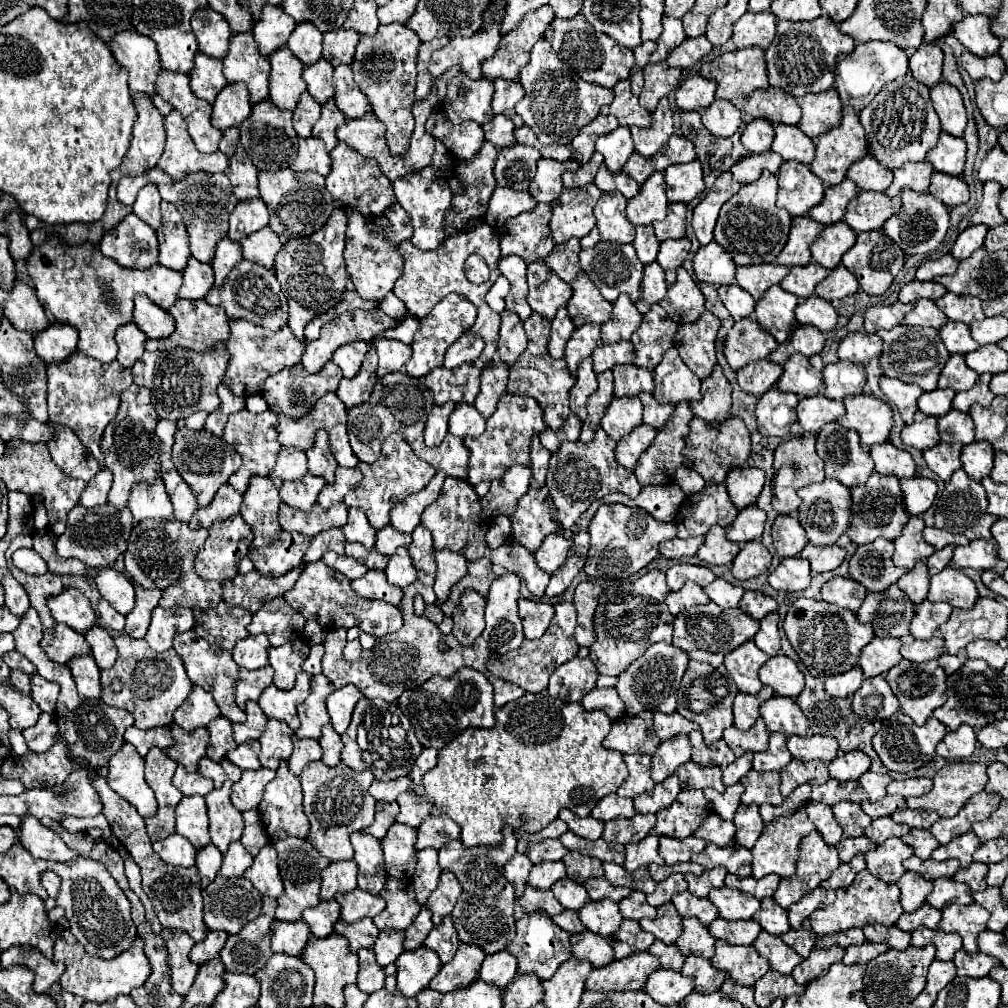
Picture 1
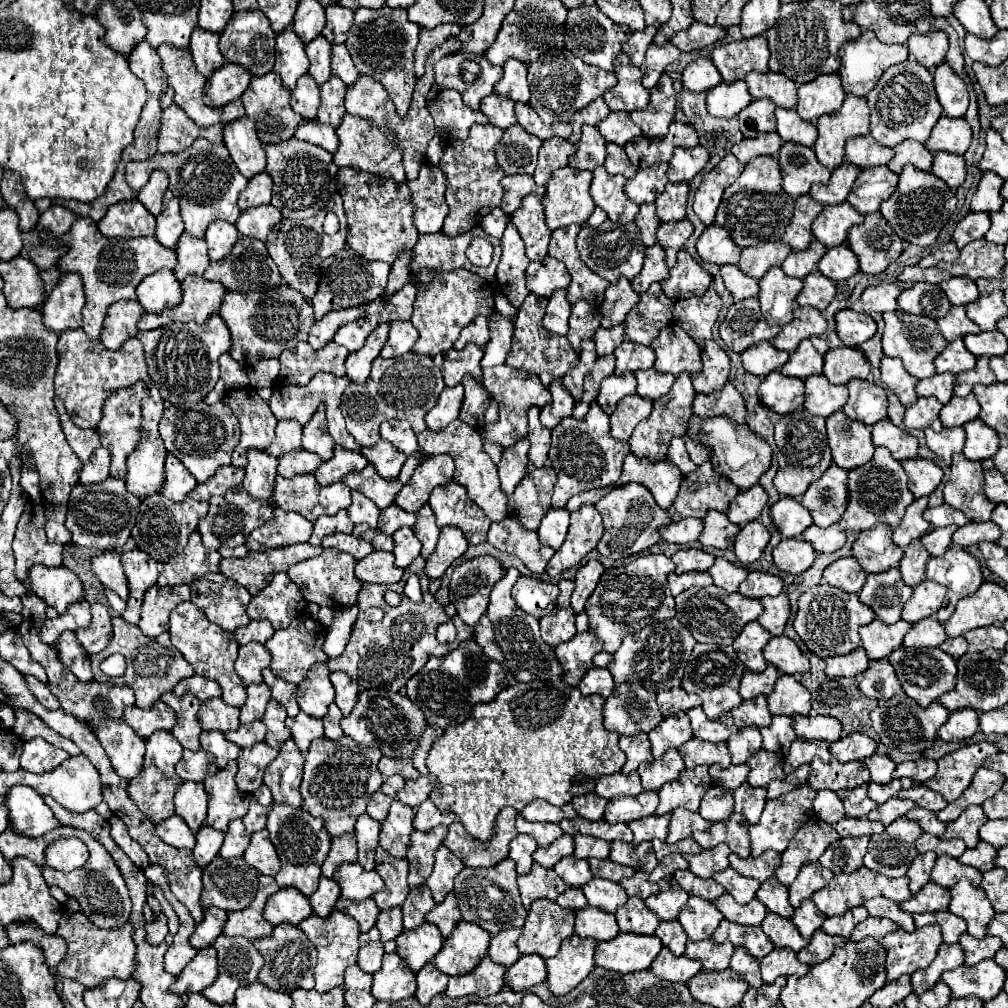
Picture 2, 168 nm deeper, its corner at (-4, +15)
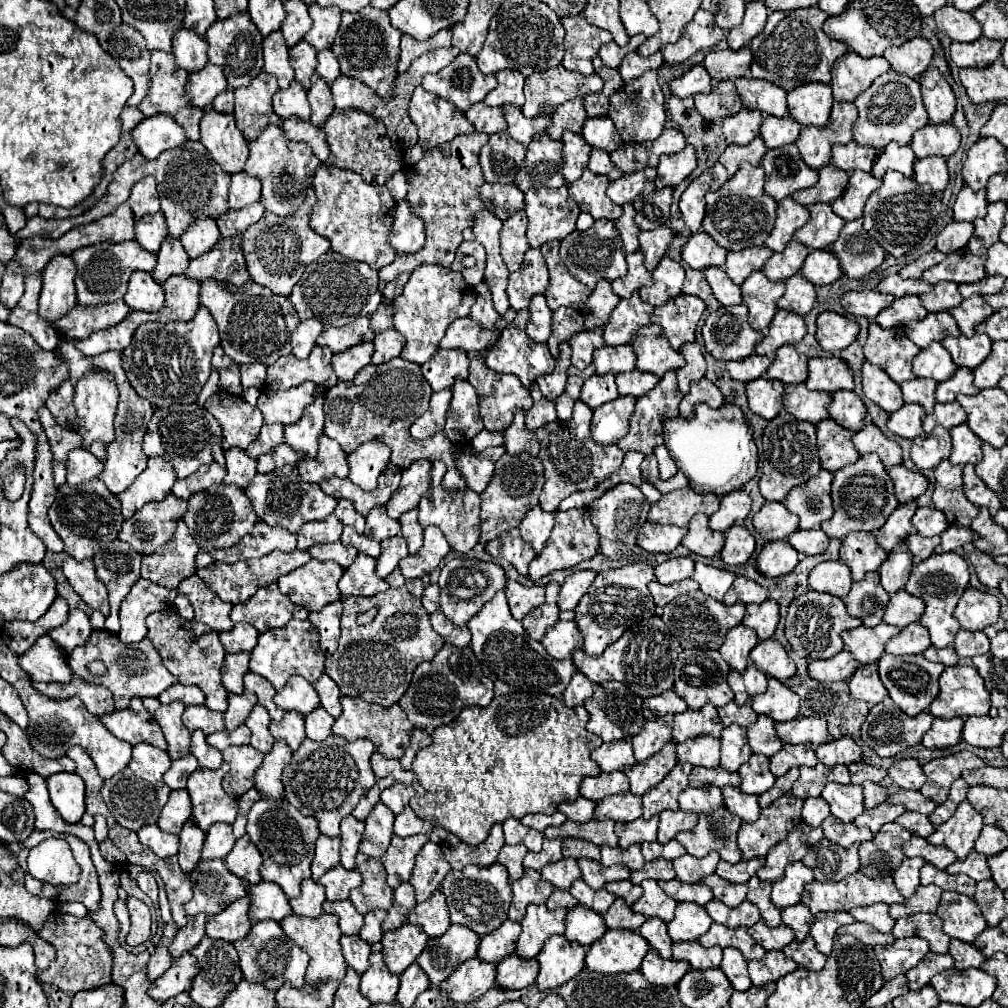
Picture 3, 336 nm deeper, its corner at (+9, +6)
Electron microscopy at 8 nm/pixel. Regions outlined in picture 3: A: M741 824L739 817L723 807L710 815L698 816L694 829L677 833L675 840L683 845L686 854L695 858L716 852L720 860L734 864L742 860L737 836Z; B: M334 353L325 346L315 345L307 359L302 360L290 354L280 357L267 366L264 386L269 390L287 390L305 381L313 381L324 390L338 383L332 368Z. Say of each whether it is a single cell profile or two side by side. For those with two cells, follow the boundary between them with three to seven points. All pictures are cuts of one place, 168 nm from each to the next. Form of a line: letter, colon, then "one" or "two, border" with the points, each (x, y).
A: one
B: one

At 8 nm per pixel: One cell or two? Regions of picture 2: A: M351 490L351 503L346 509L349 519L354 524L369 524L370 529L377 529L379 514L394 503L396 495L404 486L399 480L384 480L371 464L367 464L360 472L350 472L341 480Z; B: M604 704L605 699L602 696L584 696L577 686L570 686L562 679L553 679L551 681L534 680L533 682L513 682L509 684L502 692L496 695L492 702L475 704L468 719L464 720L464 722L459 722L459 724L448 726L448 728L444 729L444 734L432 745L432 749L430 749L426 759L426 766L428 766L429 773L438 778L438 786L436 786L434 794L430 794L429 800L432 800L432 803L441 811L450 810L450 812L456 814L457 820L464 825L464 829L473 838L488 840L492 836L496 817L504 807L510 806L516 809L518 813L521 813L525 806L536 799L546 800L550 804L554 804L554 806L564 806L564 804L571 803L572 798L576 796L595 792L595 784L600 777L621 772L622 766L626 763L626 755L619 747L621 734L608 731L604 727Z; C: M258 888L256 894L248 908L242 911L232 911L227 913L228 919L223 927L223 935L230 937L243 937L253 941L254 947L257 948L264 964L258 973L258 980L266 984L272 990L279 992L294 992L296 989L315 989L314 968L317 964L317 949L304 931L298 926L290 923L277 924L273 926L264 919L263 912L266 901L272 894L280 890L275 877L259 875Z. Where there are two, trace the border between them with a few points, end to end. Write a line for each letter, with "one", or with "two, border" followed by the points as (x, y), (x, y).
A: two, border (351, 491), (354, 489), (360, 491), (381, 510)
B: one
C: two, border (273, 926), (270, 935), (256, 938), (253, 941)

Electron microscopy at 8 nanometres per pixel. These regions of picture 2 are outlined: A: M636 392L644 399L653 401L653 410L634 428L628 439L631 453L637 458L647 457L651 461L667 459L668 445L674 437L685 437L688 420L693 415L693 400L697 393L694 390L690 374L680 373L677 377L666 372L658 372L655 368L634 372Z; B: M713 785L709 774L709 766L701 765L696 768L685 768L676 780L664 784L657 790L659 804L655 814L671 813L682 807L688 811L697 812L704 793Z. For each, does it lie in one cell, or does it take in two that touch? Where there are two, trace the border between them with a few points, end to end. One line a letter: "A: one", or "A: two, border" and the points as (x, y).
A: two, border (676, 377), (665, 393), (652, 400)
B: one

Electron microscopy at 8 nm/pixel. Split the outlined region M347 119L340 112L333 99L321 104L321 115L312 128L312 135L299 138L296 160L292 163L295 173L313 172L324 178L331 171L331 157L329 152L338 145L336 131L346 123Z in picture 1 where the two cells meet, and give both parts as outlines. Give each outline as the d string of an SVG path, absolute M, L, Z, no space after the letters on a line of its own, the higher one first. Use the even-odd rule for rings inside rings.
M334 98L330 99L327 103L321 104L320 119L314 124L311 136L321 139L321 142L324 142L326 152L330 152L339 143L336 131L346 121L345 115L336 106Z
M316 137L299 138L296 160L292 163L295 173L313 172L324 178L331 171L331 157L324 142Z

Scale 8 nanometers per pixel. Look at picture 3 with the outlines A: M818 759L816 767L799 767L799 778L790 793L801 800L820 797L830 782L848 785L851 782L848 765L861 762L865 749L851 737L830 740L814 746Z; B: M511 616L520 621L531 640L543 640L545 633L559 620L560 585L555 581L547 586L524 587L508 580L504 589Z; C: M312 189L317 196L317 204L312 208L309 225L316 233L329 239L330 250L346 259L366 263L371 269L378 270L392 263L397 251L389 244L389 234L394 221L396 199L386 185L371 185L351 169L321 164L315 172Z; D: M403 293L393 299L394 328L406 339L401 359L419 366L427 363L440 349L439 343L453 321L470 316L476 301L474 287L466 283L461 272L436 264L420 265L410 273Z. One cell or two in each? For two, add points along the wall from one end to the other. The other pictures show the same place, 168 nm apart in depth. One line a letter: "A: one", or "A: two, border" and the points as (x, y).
A: two, border (818, 762), (820, 761), (827, 766), (837, 764), (845, 764), (847, 766)
B: two, border (545, 586), (543, 601), (520, 621)
C: one
D: one

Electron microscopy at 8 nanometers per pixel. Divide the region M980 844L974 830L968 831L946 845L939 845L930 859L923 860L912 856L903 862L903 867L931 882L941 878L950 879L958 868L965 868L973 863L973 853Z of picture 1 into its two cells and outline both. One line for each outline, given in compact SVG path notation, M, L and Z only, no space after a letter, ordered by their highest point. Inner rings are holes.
M974 830L968 831L963 835L959 835L956 839L952 839L946 845L939 845L932 852L931 859L935 861L946 861L946 859L958 859L961 868L968 867L973 863L973 853L980 847L981 841L974 833Z
M912 856L903 862L903 867L908 871L913 871L927 879L934 882L936 879L953 878L956 874L956 870L961 868L960 861L958 859L946 859L946 861L935 861L935 859L919 859L916 856Z

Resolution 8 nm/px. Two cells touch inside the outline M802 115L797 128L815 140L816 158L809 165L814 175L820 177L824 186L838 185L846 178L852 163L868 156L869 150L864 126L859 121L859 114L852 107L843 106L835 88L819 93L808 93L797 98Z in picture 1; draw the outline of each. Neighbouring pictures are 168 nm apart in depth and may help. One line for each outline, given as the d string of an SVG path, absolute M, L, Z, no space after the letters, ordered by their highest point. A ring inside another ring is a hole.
M835 88L808 93L797 98L797 103L802 111L797 128L812 140L817 140L824 132L839 127L844 106Z
M844 106L843 117L839 127L824 132L815 140L815 145L816 158L809 166L814 175L822 179L825 187L838 185L838 183L847 179L846 173L852 163L869 154L864 126L859 121L859 114L849 106Z

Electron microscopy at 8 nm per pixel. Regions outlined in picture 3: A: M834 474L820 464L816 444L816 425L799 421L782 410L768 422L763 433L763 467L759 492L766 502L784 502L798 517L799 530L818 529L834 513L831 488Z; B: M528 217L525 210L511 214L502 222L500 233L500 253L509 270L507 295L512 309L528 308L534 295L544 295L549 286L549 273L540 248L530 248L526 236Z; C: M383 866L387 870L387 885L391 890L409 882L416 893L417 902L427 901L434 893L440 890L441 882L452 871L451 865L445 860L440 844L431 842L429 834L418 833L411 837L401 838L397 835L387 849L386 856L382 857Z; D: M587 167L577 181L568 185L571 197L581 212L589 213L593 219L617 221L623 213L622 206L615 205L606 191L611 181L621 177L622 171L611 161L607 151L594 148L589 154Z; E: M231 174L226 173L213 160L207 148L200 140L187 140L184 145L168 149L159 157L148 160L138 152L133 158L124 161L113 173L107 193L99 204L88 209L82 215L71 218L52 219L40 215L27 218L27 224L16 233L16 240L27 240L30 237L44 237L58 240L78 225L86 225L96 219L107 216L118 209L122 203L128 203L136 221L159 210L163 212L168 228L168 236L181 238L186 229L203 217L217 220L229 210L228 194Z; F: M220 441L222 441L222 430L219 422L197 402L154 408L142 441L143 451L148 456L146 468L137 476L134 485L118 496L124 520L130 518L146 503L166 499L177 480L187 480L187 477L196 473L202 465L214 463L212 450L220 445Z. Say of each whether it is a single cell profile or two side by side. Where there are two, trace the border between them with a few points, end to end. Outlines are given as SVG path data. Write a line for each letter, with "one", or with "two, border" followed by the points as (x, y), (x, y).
A: two, border (821, 467), (814, 476), (795, 486), (786, 495), (784, 502)
B: two, border (530, 248), (524, 254), (520, 266), (515, 271), (510, 272)
C: two, border (429, 839), (418, 852), (408, 881)
D: two, border (588, 169), (596, 174), (604, 175), (609, 182)
E: two, border (126, 201), (129, 188), (139, 178), (150, 174), (155, 179), (160, 209)
F: two, border (148, 457), (161, 456), (171, 465), (177, 479)

